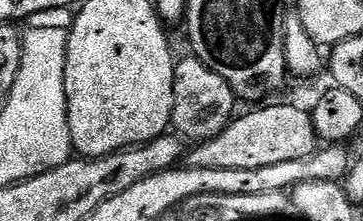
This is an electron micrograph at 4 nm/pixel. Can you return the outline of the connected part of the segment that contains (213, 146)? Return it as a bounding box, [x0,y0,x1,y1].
[188,104,319,171]

